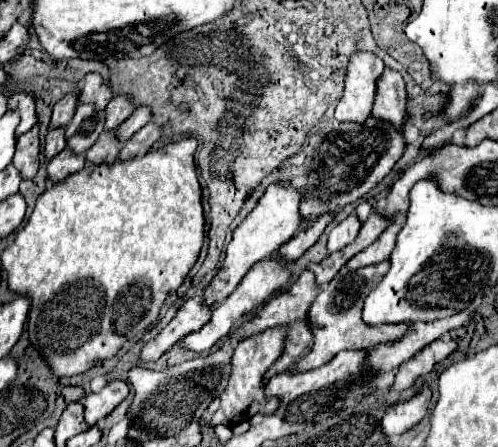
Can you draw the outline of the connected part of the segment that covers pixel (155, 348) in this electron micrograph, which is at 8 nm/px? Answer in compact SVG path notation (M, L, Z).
M198 298L184 300L178 306L170 324L156 338L144 344L140 352L140 362L158 360L168 348L172 348L178 340L182 340L186 332L194 332L194 328L200 328L206 322L206 316L210 316L210 308L202 308L202 304L198 304Z

